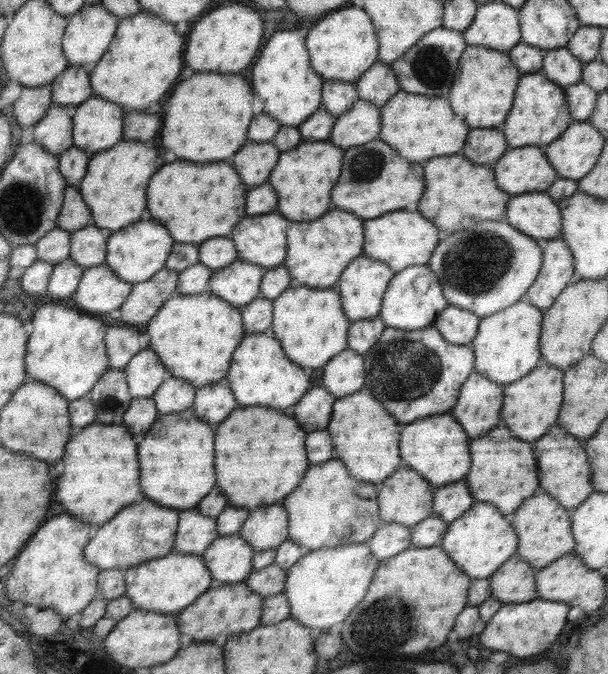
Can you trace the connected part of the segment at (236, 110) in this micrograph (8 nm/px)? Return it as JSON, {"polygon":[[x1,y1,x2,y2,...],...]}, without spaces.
{"polygon":[[194,74,180,82,168,98,162,126,162,146,182,160,216,162,231,158,247,141,255,92,250,84,234,74]]}

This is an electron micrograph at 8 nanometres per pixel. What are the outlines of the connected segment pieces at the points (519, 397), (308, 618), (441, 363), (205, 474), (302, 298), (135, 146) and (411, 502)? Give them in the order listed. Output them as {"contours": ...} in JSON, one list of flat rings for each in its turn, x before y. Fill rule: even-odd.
{"contours":[[[541,362,528,374,517,382,506,385,504,400,501,408,500,424,508,427,508,430,518,440,532,442,546,434,546,430,556,424,563,403,563,377,565,371,553,367,549,362]],[[367,543,305,552,301,560,287,570,283,593,290,603,290,617,308,628,320,628,323,632,332,630,334,624,344,622,362,602,379,563]],[[387,327,363,357,366,371,363,388,369,390,402,425,449,412,457,403,462,384,475,370,472,347,450,344,434,327,420,331]],[[193,408,169,415,159,415,149,428,146,436,138,444,140,460,140,486,146,498,160,506,175,511,195,508,214,488,214,430,211,424,198,418]],[[290,286,273,300,269,333,278,339,280,348,293,363,307,371,313,371,320,366,324,367,333,356,347,350,348,329,351,324,342,308,340,293,335,288]],[[120,140,112,148,96,153,88,163,86,176,78,185,84,202,90,207,90,224,116,232,146,216,146,186,156,172,156,148,135,140]],[[401,464,387,479,381,482,377,501,383,522,398,523,410,528,432,516,435,489,424,477,409,466]]]}

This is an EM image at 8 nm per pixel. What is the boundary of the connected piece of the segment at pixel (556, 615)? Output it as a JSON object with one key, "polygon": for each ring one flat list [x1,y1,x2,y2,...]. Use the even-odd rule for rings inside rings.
{"polygon":[[540,598,520,604,503,604,487,622,485,629,479,635,479,641,484,648,496,652,508,652,518,658,532,656,540,650,546,650,558,638,558,632,562,632,566,624,568,610,570,608,566,604]]}

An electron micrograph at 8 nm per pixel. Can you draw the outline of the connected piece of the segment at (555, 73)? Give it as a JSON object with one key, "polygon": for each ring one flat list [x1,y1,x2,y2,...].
{"polygon":[[564,47,547,51,539,72,565,88,580,82,583,67,584,63]]}

